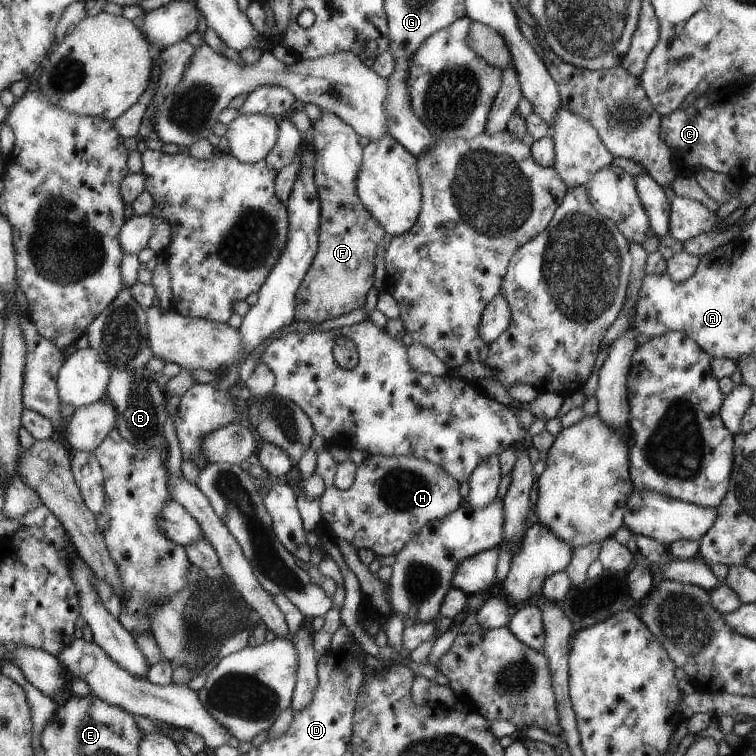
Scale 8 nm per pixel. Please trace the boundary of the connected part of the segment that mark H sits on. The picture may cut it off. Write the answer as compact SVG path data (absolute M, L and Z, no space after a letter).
M327 448L316 454L316 465L314 472L324 482L324 491L318 498L320 504L320 515L327 522L331 536L335 541L346 540L356 550L368 548L377 557L396 555L408 540L413 539L425 523L437 519L443 519L449 515L451 510L456 510L461 504L459 492L457 492L457 480L449 476L441 465L433 464L430 460L421 460L421 457L411 455L365 455L362 462L356 466L354 480L346 490L339 490L333 485L333 475L336 462L327 452Z

